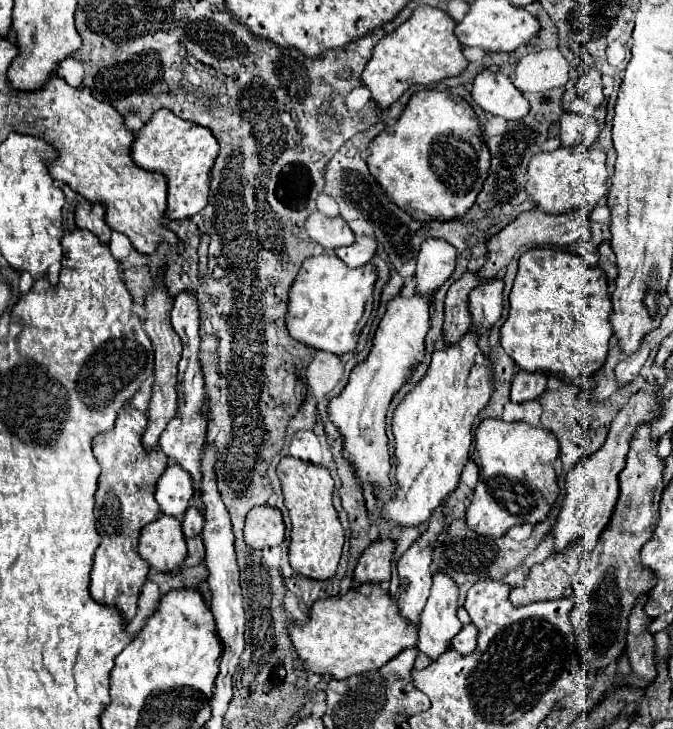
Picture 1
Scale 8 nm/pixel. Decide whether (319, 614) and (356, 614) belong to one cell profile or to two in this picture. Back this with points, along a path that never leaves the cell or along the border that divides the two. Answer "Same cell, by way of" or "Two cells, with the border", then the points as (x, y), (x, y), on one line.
Same cell, by way of (335, 607)

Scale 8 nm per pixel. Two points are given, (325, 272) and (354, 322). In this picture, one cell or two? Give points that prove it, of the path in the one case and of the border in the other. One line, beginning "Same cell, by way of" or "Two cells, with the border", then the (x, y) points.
Same cell, by way of (347, 294)

